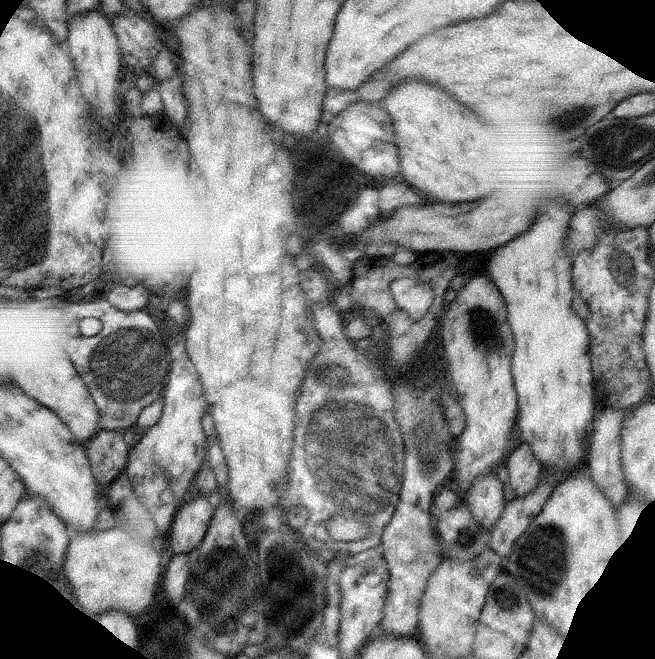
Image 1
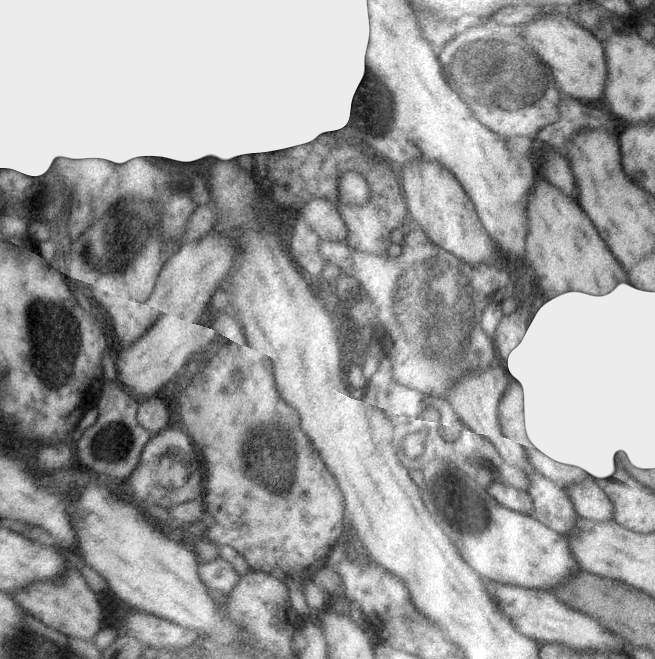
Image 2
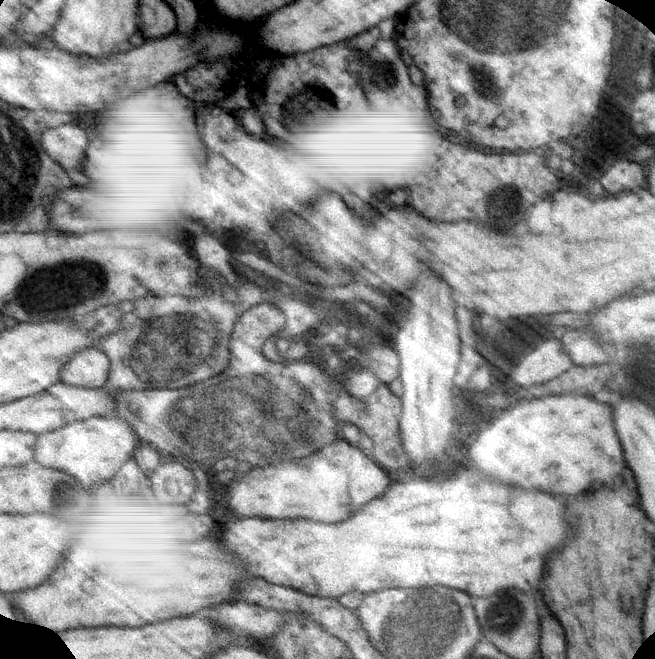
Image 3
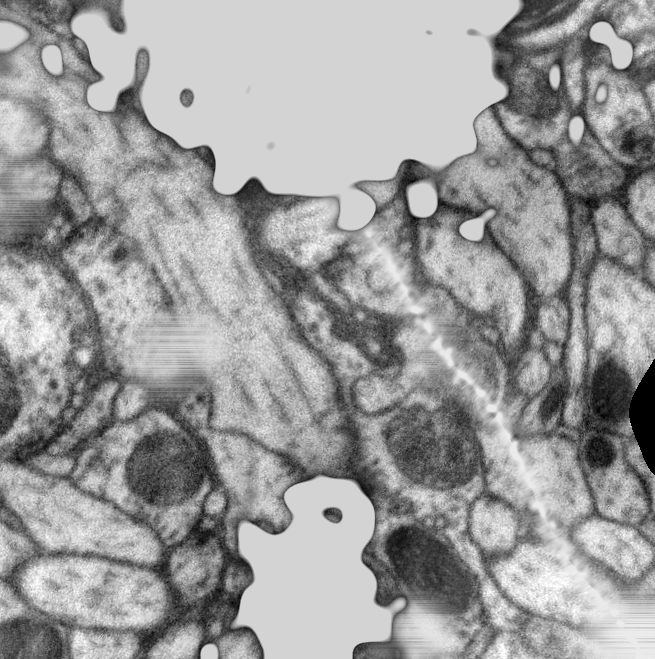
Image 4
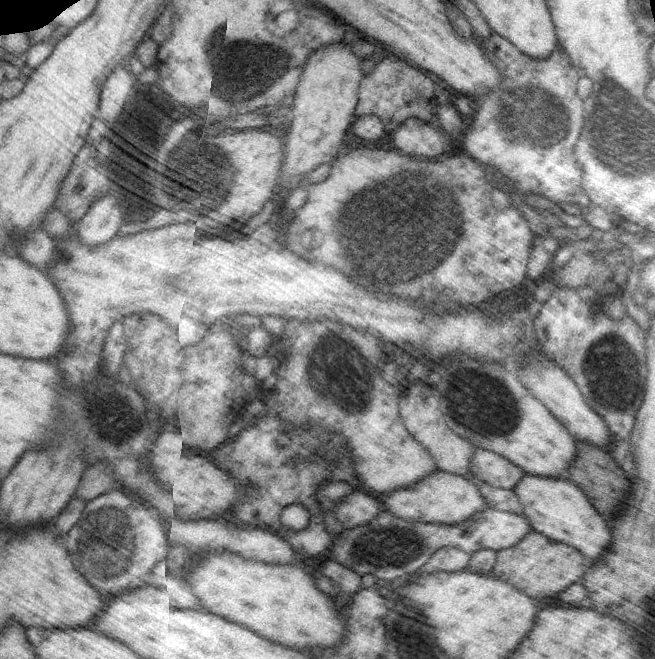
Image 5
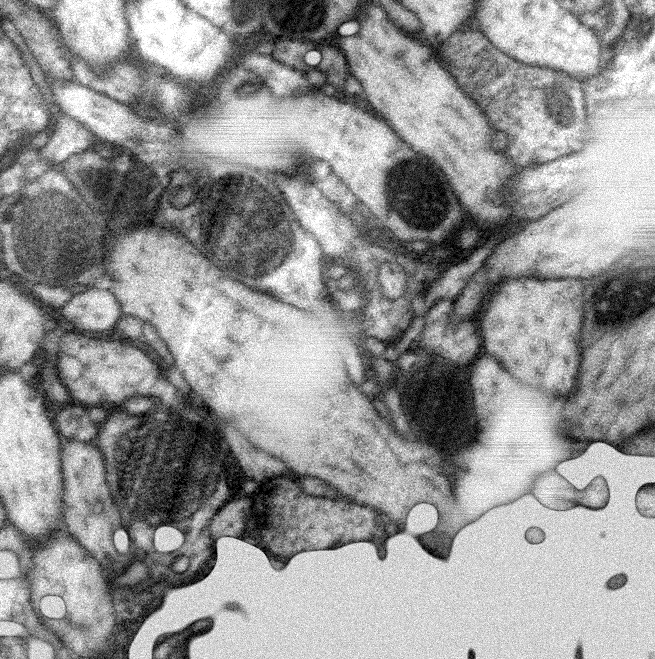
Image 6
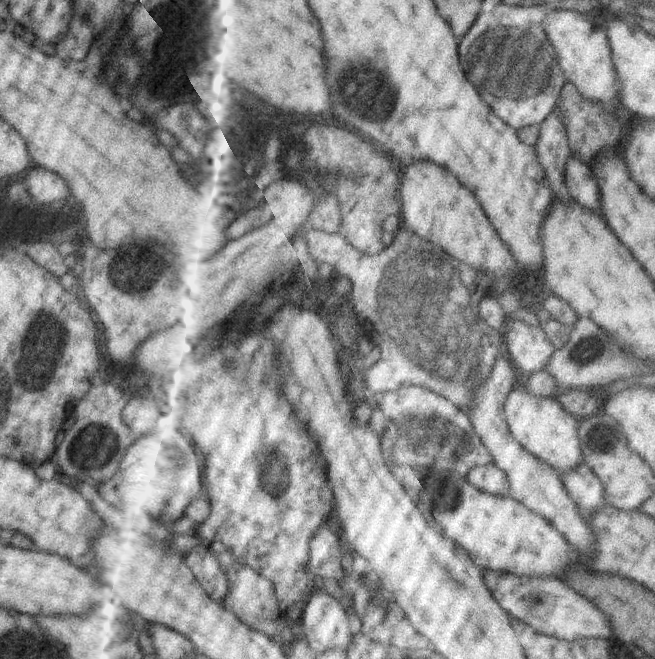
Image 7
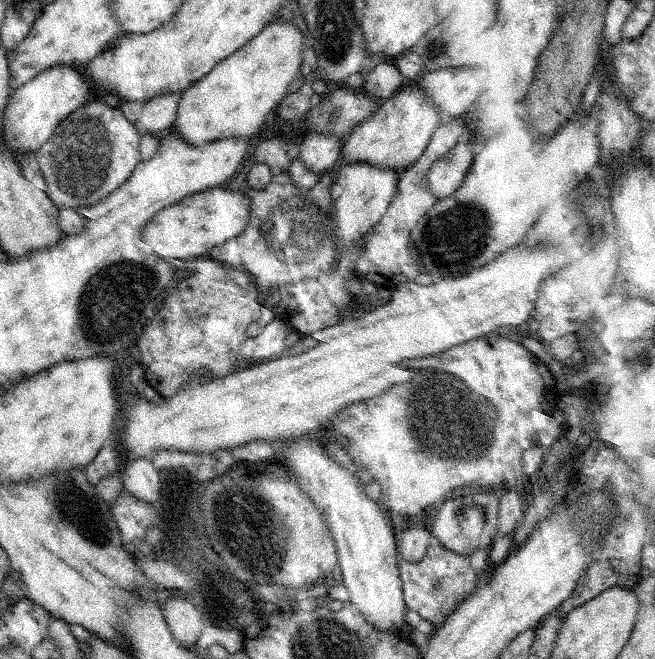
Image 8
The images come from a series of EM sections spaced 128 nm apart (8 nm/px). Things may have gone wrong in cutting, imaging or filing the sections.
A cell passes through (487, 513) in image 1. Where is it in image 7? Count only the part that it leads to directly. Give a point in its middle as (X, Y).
(529, 349)

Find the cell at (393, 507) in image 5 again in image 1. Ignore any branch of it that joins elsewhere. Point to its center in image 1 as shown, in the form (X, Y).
(452, 597)

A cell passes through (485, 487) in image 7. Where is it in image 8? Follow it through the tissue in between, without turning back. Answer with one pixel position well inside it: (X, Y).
(443, 178)

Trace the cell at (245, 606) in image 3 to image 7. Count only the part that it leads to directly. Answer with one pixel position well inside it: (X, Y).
(579, 179)

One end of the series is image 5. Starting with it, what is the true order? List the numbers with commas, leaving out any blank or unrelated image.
5, 8, 2, 7, 3, 4, 1, 6

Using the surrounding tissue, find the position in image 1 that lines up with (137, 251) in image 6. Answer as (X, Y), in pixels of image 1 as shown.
(265, 521)

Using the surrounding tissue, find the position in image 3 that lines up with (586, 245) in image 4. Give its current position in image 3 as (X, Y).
(224, 585)

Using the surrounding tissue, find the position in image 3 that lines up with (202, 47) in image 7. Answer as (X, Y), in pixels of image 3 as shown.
(627, 388)

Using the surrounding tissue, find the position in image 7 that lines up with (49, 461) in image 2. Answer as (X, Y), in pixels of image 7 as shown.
(31, 467)

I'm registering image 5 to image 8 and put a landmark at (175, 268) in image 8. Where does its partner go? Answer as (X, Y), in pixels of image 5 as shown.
(175, 433)

